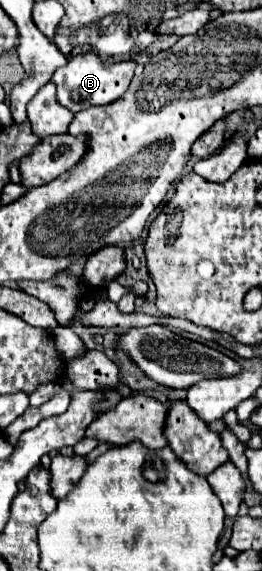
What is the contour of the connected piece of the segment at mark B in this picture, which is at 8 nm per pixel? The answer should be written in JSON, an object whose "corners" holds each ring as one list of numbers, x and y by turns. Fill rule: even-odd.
{"corners":[[87,52,87,54,79,54,79,56,71,58,65,66,61,66,61,70,55,70,51,80,57,86,57,100,63,106,67,106,71,112,79,112,89,106,101,106,101,104,109,104,109,102,121,98,127,92,129,82,133,80,135,68,137,68,137,62,133,62,133,60,105,66,97,58,97,54]]}

